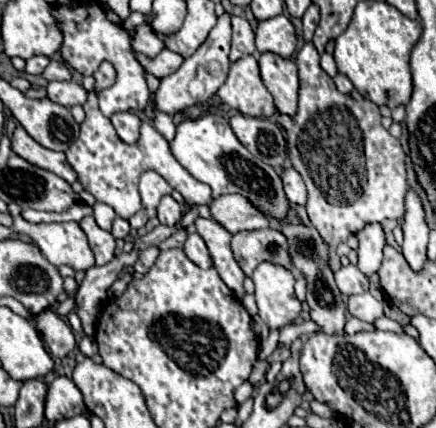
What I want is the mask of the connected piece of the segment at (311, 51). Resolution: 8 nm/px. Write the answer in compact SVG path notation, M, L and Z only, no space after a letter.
M306 42L296 54L298 74L300 74L300 100L298 112L294 118L278 114L278 122L286 130L288 152L294 168L304 178L308 188L306 212L310 224L318 230L322 240L326 240L330 248L330 270L336 272L342 264L336 256L336 246L340 242L348 242L350 236L358 234L370 222L384 220L400 220L404 216L404 196L406 196L406 164L404 150L384 126L380 110L370 100L356 100L350 94L342 94L336 90L334 80L320 68L320 54L312 42Z

